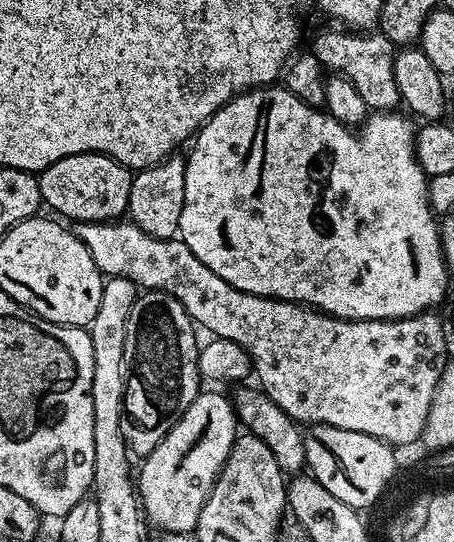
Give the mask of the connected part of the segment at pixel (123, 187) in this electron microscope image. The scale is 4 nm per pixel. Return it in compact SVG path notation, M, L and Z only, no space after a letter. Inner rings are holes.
M74 153L70 157L62 157L62 161L54 161L44 171L39 172L40 197L45 208L49 207L57 216L65 220L72 219L73 224L78 223L110 223L119 220L128 210L130 201L130 185L133 172L102 153Z

